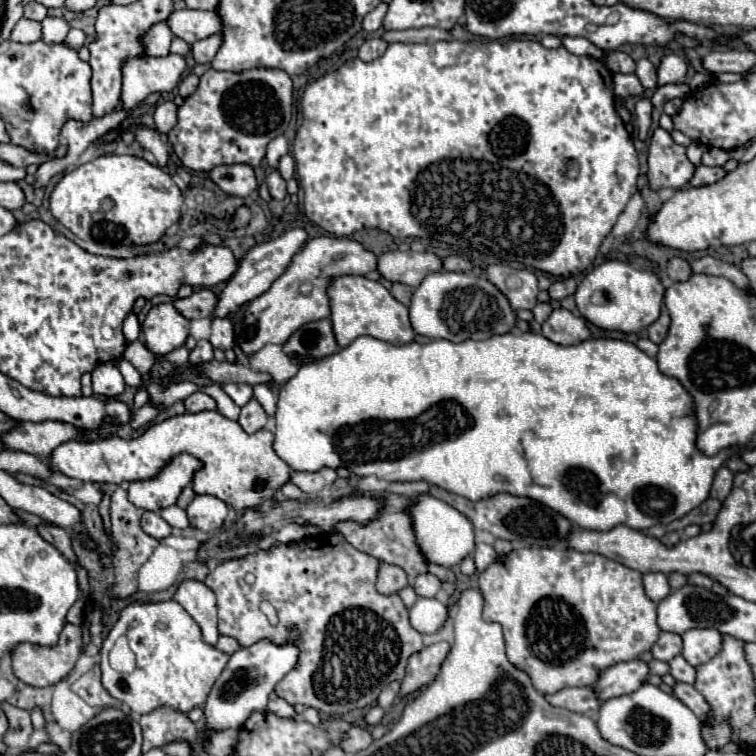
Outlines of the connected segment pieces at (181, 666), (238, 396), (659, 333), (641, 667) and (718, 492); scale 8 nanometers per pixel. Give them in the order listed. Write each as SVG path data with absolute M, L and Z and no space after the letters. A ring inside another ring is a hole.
M132 602L112 626L100 648L102 686L110 696L130 706L132 712L148 714L160 706L174 706L178 712L190 712L194 706L202 706L222 674L228 654L202 640L202 630L196 620L176 602ZM118 636L126 636L138 666L132 674L120 674L110 668L108 652Z
M228 382L228 384L222 386L222 390L224 390L238 406L244 406L244 404L252 398L252 386L246 386L246 384Z
M662 308L662 312L660 312L660 318L658 318L656 322L652 322L652 324L646 328L646 330L648 330L648 338L650 338L652 342L660 344L660 342L664 340L666 332L668 332L668 326L670 326L670 316L668 316L666 308Z
M630 660L630 662L618 662L612 668L604 670L594 684L600 700L608 700L622 694L632 694L646 682L650 674L650 668L642 660Z
M722 466L714 476L714 484L712 484L710 496L718 498L718 500L724 500L732 490L732 478L734 478L734 474L728 470L728 466Z

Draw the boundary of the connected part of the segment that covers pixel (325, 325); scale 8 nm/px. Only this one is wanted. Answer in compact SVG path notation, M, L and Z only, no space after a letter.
M322 318L318 322L308 322L306 326L298 328L282 346L282 350L288 354L288 358L298 364L296 354L308 354L314 358L330 356L340 350L334 330L332 330L332 320Z

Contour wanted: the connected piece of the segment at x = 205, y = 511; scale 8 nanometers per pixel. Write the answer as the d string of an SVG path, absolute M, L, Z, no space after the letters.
M204 494L204 496L194 496L194 500L186 508L186 514L192 528L210 534L222 528L222 522L228 514L228 506L222 500Z

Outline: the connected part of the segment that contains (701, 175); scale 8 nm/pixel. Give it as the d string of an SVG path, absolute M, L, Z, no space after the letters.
M698 166L694 178L690 180L690 186L706 186L722 180L726 176L724 168L710 168L710 166Z

